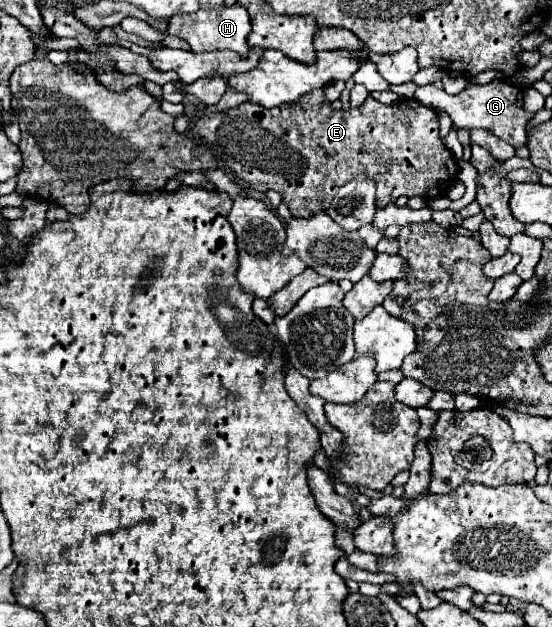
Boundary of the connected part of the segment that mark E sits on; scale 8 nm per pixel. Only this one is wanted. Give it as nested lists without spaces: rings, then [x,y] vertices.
[[[335,81],[322,89],[314,89],[298,103],[282,103],[282,107],[258,107],[256,103],[242,103],[234,109],[198,117],[196,123],[190,127],[200,141],[214,147],[220,153],[220,161],[224,169],[234,177],[234,181],[242,183],[244,189],[250,193],[266,193],[278,191],[282,201],[288,205],[292,217],[308,219],[316,213],[322,213],[330,207],[332,197],[338,189],[358,177],[366,175],[376,183],[376,209],[394,203],[400,195],[406,197],[422,197],[424,201],[436,199],[446,195],[458,177],[458,161],[448,151],[444,141],[438,133],[438,115],[434,109],[418,103],[416,99],[396,101],[394,105],[382,105],[374,97],[368,97],[362,107],[352,107],[350,111],[336,111],[332,103],[340,98],[345,89],[345,82]]]

